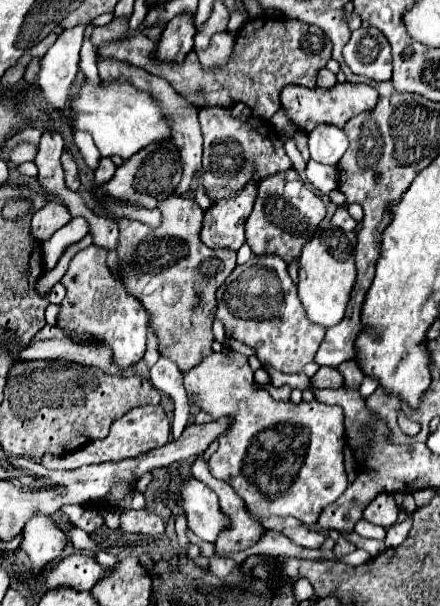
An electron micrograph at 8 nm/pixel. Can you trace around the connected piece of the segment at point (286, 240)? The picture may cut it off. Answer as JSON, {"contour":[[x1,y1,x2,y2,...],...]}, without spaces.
{"contour":[[296,170,268,176,258,186,254,210,246,222,246,242,256,256,278,254,286,264,292,264,302,254,310,236,316,234,320,222,326,218,326,206,312,190,308,190]]}

